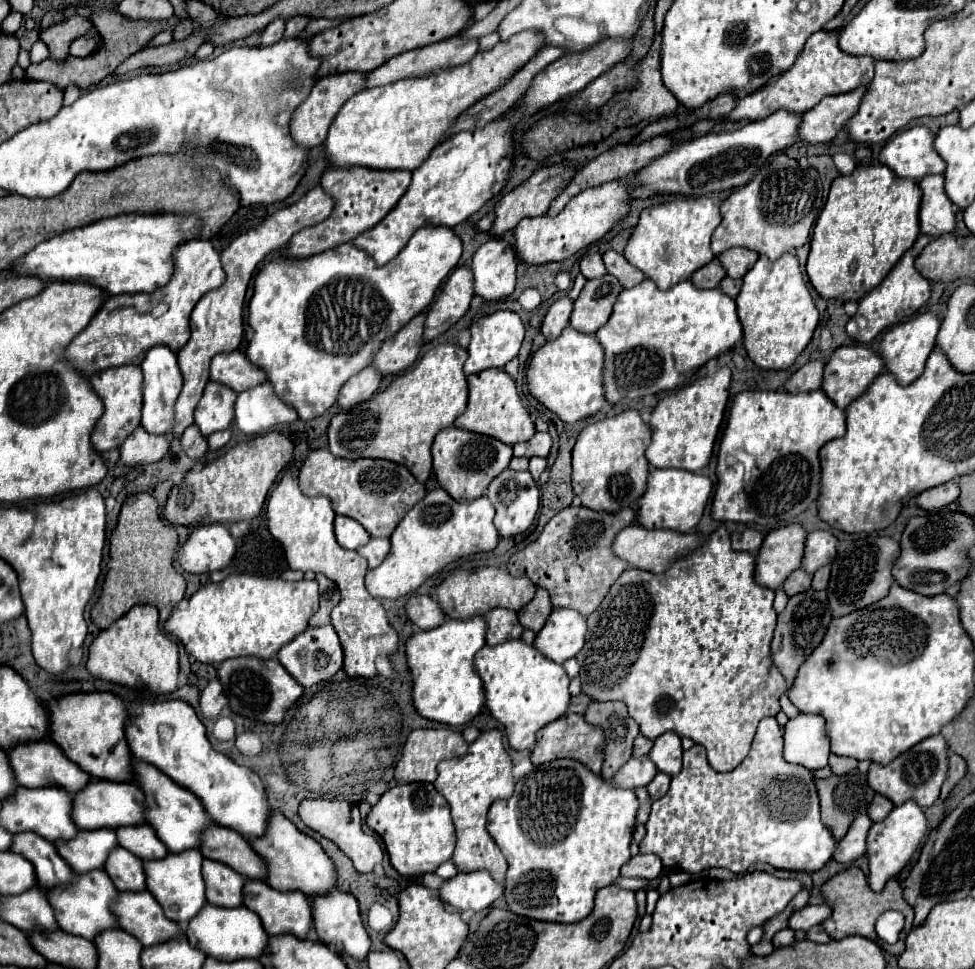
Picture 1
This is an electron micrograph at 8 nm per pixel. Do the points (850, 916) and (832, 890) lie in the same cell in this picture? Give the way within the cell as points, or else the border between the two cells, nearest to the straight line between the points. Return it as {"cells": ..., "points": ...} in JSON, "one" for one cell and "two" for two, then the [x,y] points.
{"cells":"one","points":[[837,905]]}

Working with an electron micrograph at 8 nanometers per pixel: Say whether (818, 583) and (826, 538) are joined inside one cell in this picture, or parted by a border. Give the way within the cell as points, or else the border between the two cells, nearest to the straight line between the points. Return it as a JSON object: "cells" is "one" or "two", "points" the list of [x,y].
{"cells":"two","points":[[812,576],[816,571],[818,571],[818,569],[820,569],[820,567],[825,567],[826,565],[831,564]]}

